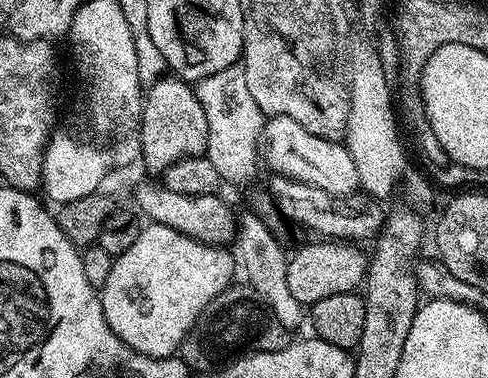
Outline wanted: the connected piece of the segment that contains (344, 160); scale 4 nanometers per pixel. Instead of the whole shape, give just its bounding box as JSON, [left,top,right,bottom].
[259,114,358,196]

